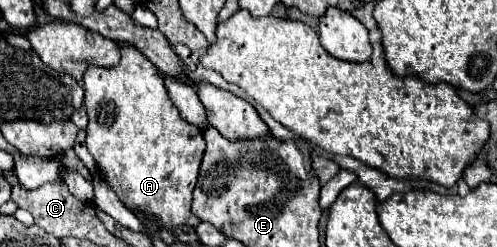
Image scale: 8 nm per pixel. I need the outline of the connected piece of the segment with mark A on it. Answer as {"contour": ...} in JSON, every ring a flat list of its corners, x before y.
{"contour":[[121,46,121,62,113,68,97,68,89,66,83,76,85,88,85,108,89,116,87,124,87,150,95,158,101,178,107,186,119,196,119,200,129,210,141,210,147,216,153,216,163,228,191,226,197,228,199,218,191,214,191,194,197,184,201,154,205,150,203,134,199,134,197,126,191,126,181,118,179,110,165,94,165,86,161,86,161,76,157,68,135,48]]}

